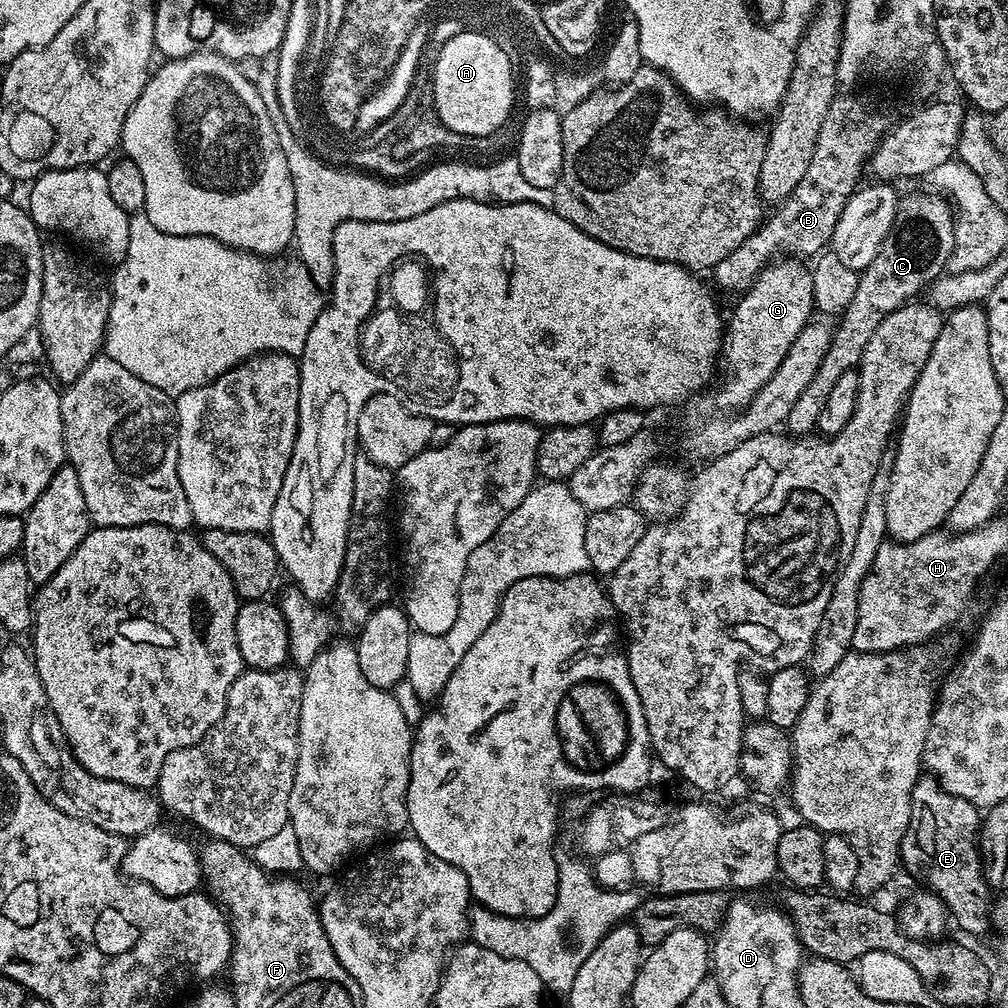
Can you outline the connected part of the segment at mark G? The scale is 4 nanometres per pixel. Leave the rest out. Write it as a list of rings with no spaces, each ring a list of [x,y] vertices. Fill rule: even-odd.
[[[788,258],[785,264],[777,263],[769,266],[758,274],[752,287],[739,297],[736,309],[732,312],[732,320],[726,324],[726,339],[722,345],[722,372],[724,377],[720,380],[720,389],[716,392],[716,404],[720,410],[743,410],[748,407],[753,398],[758,394],[770,378],[774,378],[774,370],[782,366],[782,358],[794,346],[794,338],[802,334],[802,330],[813,319],[815,296],[814,282],[812,281],[812,268],[803,268],[801,261],[796,258]]]

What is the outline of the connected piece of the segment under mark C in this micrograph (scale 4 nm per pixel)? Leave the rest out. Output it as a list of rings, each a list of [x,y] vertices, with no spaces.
[[[923,191],[917,196],[905,195],[901,199],[892,233],[882,244],[882,250],[878,250],[878,258],[874,258],[874,262],[870,262],[870,266],[859,273],[854,298],[842,313],[840,326],[835,327],[832,345],[828,347],[818,374],[810,380],[810,386],[802,392],[790,410],[786,428],[793,437],[799,438],[817,431],[819,415],[827,406],[827,396],[834,382],[859,365],[866,350],[866,342],[870,342],[882,318],[890,315],[895,308],[919,297],[916,295],[920,291],[921,295],[934,281],[945,275],[948,259],[954,250],[954,209],[943,195]]]

